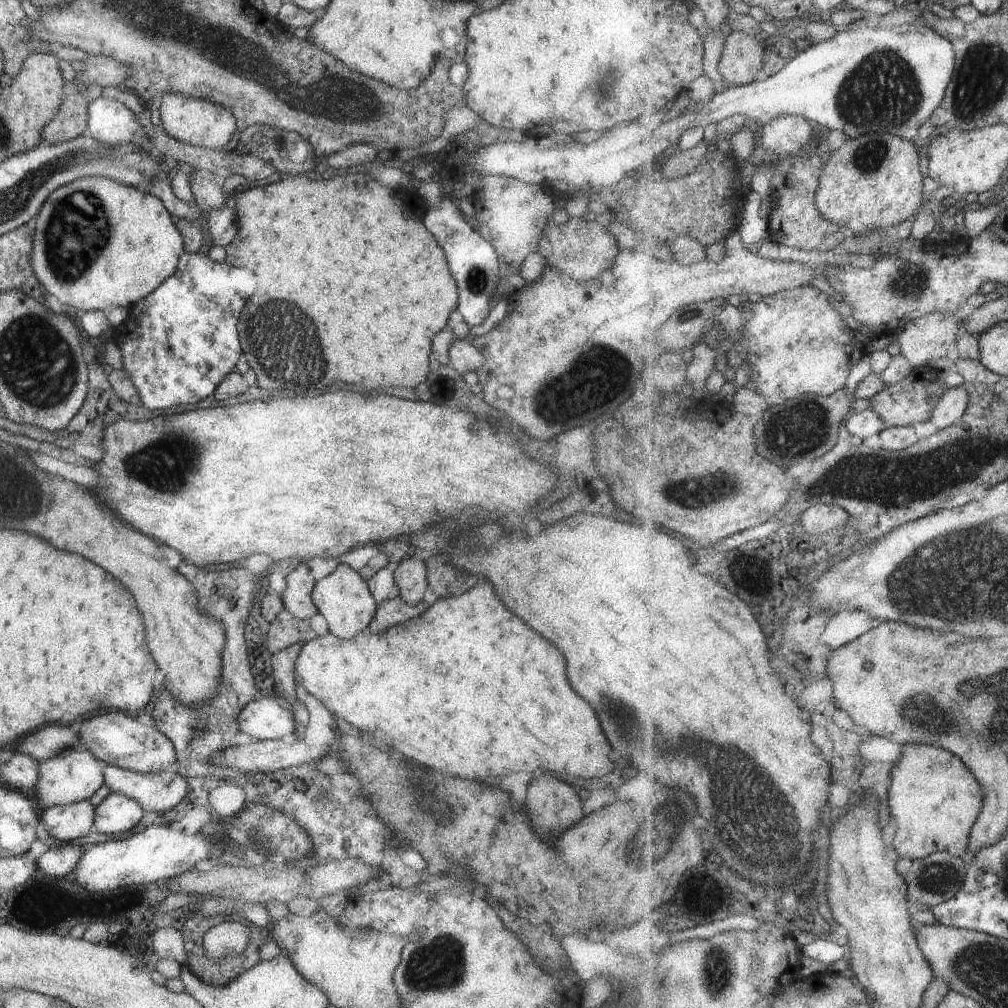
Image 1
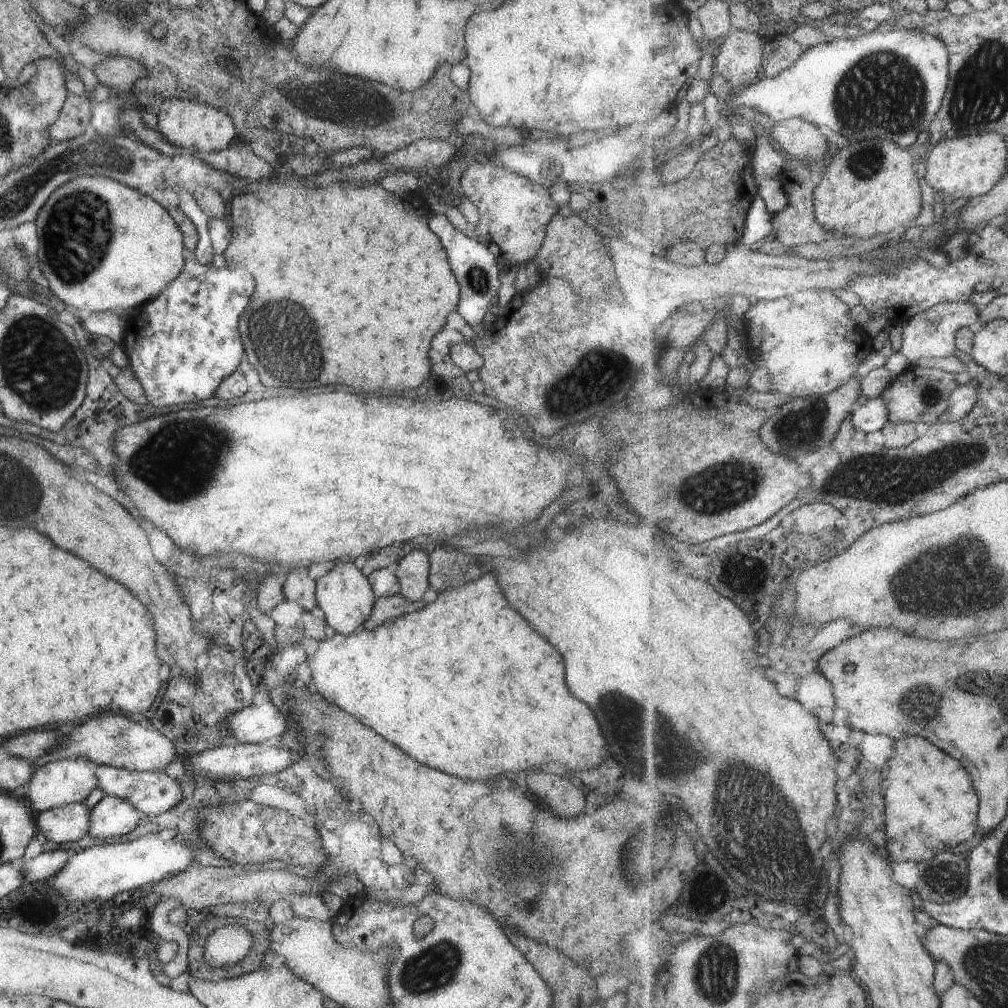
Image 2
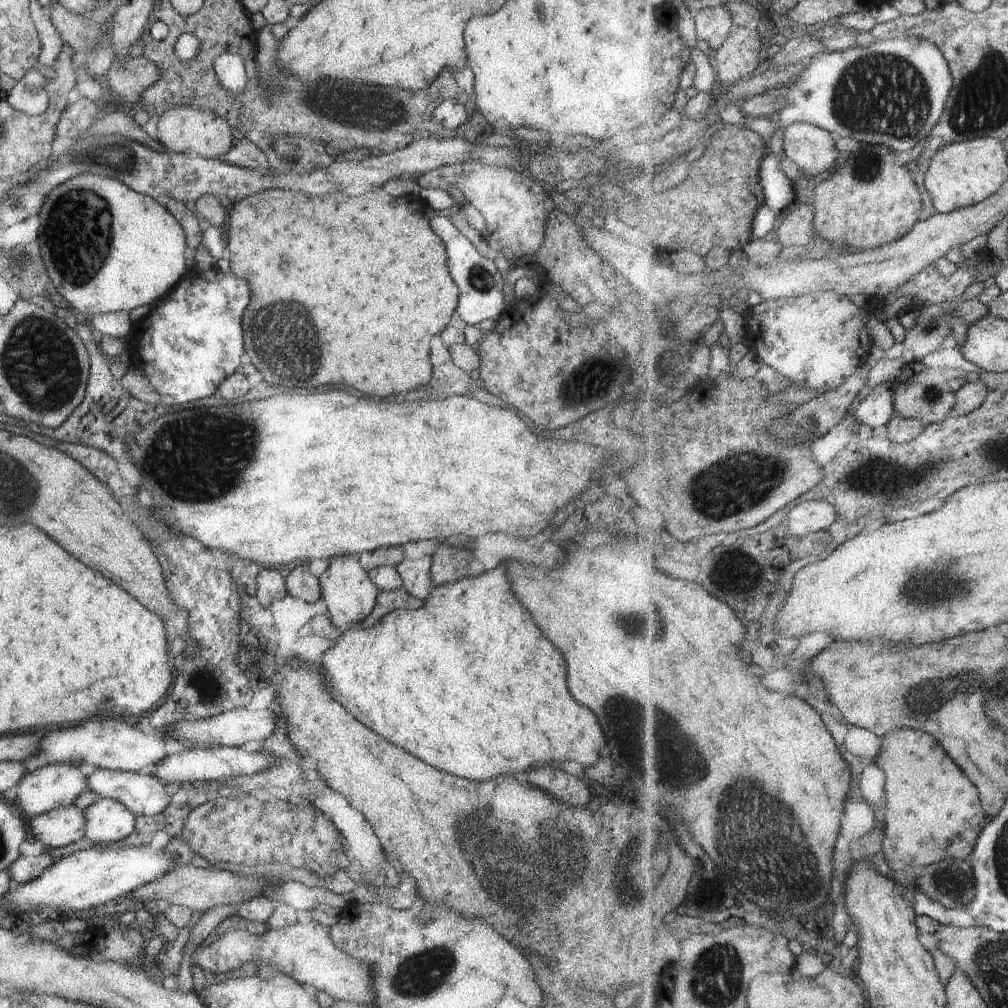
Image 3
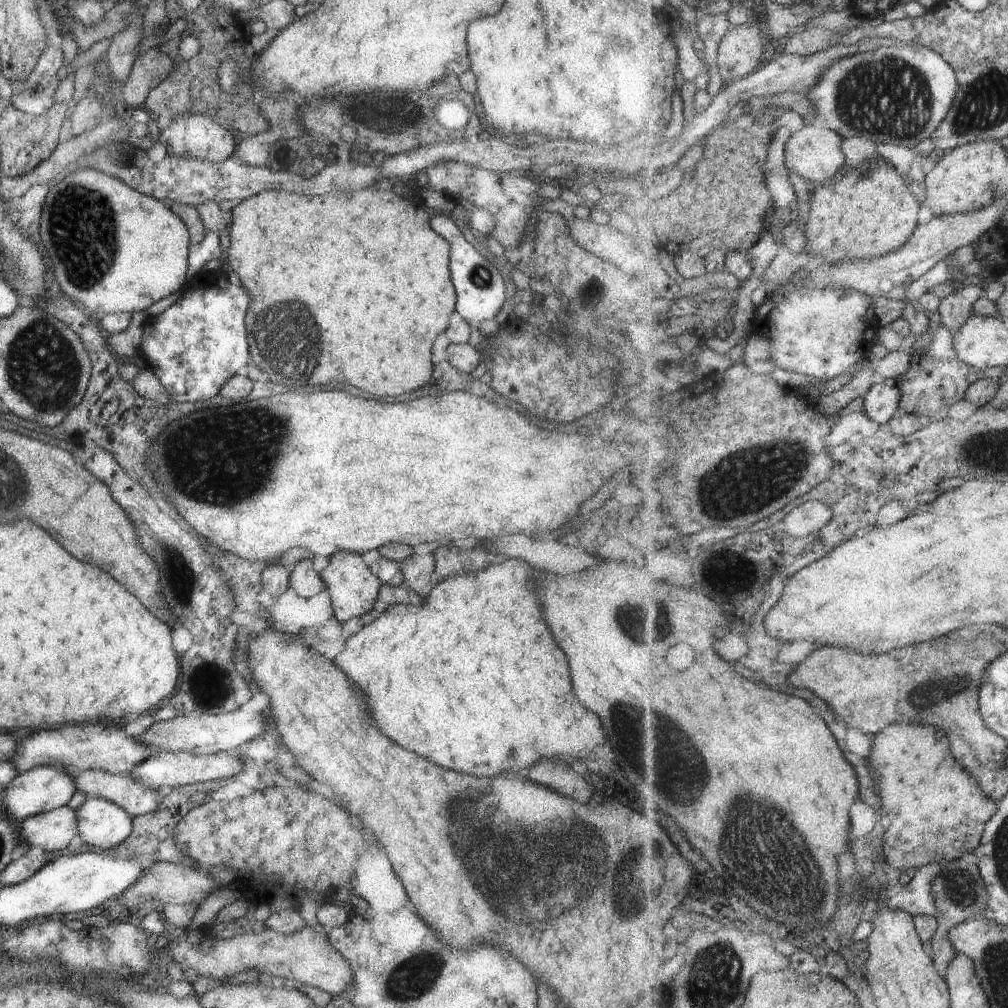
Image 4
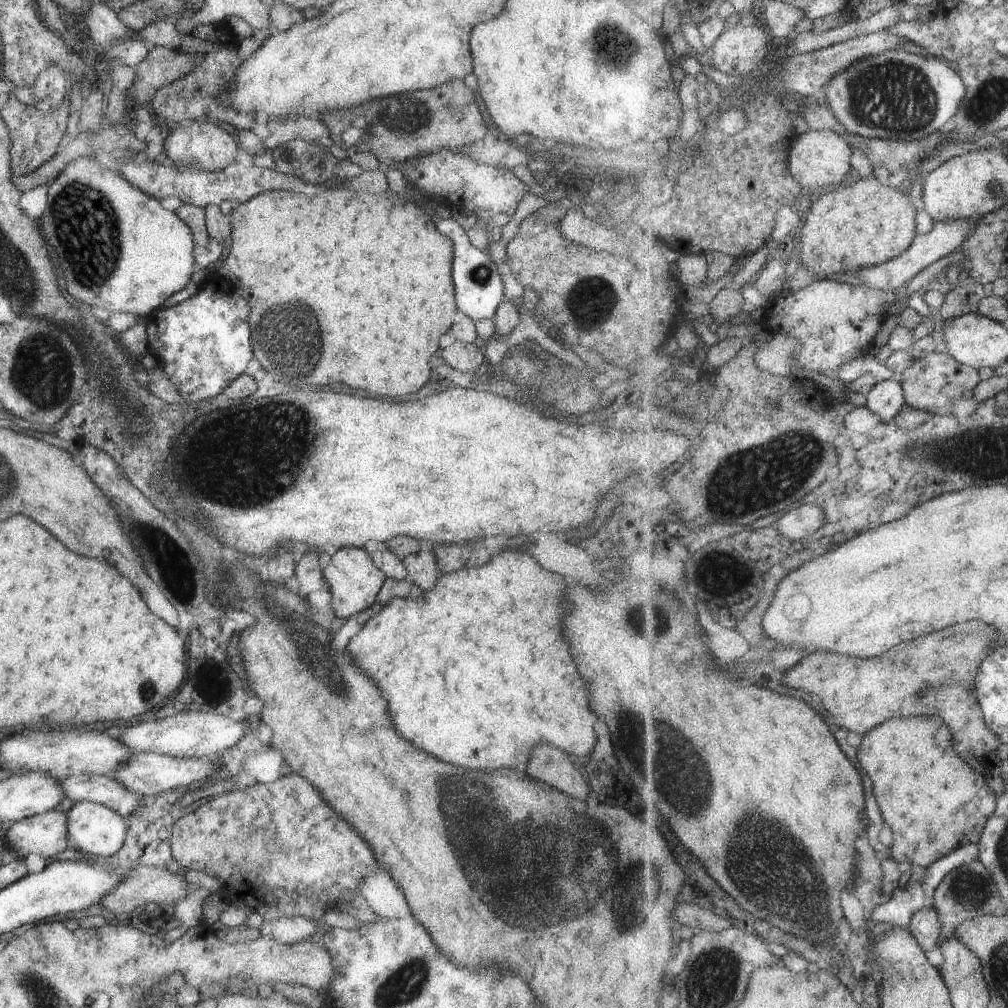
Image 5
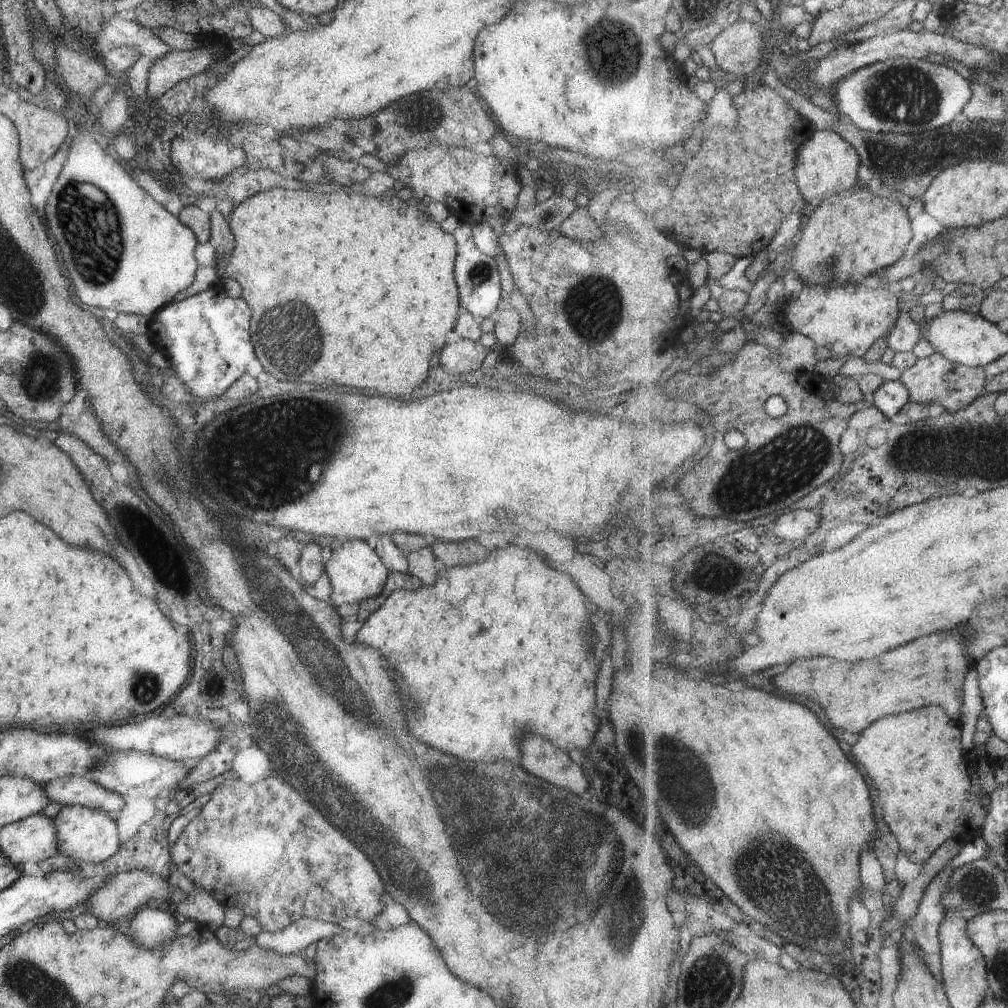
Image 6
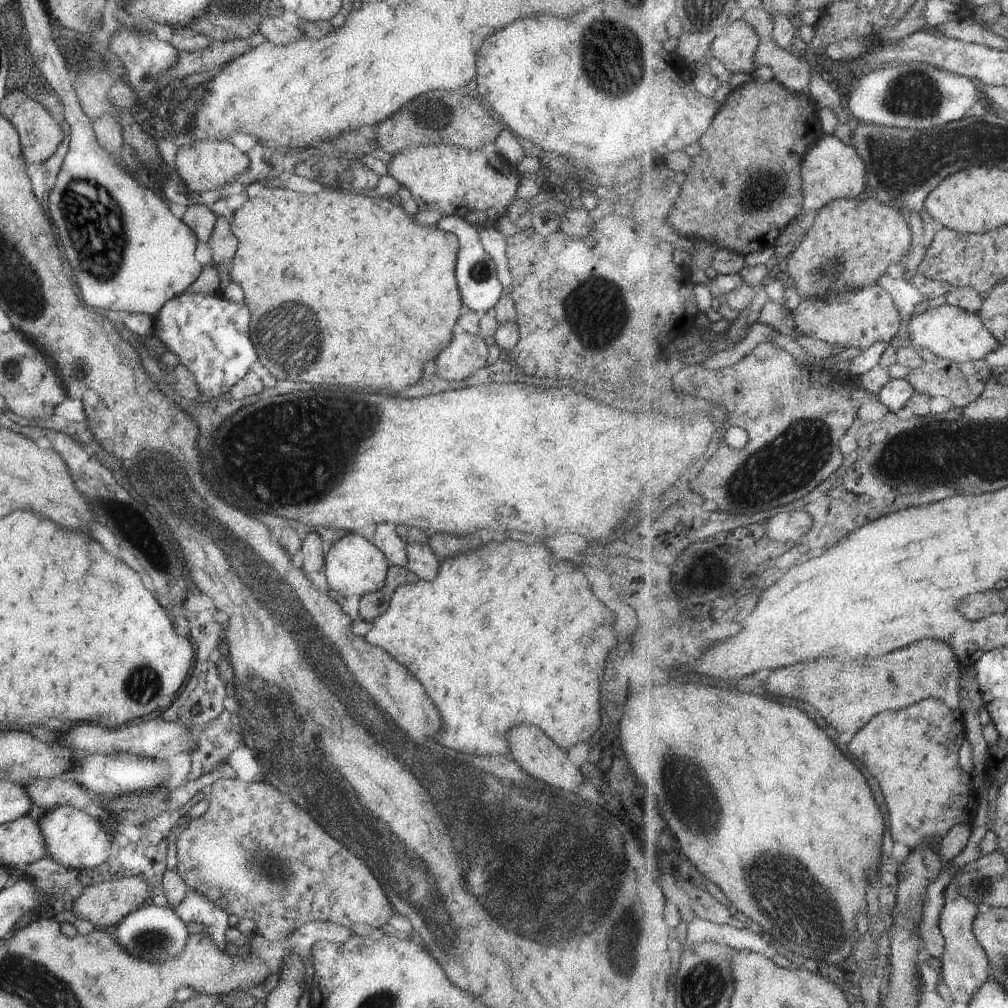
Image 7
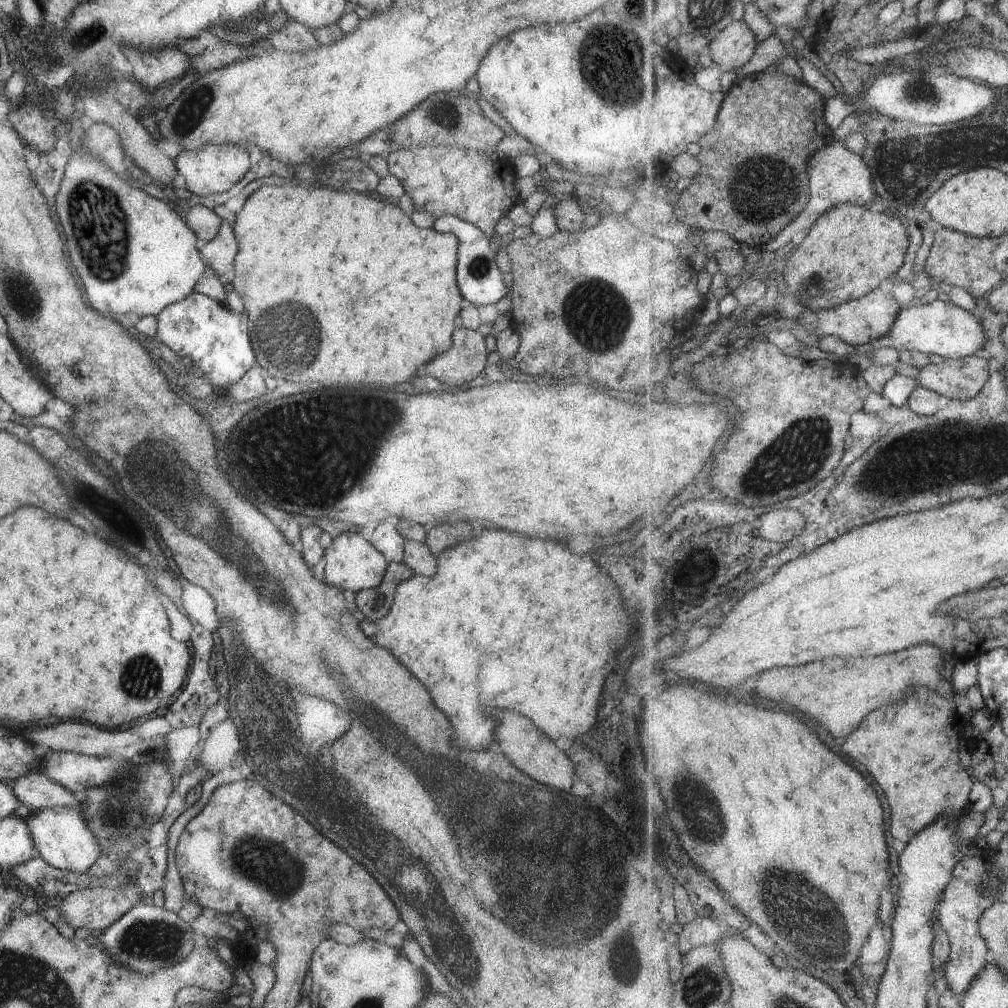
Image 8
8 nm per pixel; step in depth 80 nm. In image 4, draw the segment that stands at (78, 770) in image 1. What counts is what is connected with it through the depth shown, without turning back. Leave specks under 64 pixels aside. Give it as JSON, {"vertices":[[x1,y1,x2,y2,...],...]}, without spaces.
{"vertices":[[35,767,16,774,3,789,2,810,12,819,23,820,31,815,62,807,76,791,72,778,53,767]]}

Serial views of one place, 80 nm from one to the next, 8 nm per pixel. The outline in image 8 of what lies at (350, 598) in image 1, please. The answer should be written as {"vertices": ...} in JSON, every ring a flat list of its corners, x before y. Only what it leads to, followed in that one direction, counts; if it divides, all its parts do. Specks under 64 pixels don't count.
{"vertices":[[353,530,341,532,332,538,331,544,323,549,322,556,324,557,324,581,328,585,354,593,378,585,388,563,368,540,361,537,359,533,354,533]]}

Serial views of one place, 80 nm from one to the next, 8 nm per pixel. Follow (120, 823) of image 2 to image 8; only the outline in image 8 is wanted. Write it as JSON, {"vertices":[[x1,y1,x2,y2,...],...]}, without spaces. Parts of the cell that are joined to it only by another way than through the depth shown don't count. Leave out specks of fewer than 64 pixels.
{"vertices":[[47,807,31,811,23,820,31,835,35,855,53,868,83,873,101,855,94,834,76,811,67,807]]}

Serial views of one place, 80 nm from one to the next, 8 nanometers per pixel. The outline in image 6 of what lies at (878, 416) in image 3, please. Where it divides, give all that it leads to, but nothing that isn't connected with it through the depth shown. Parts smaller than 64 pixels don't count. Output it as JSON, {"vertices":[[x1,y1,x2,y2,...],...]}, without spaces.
{"vertices":[[885,381,874,394,871,404,875,405,887,419,895,418,903,407,912,400,910,390,903,381]]}

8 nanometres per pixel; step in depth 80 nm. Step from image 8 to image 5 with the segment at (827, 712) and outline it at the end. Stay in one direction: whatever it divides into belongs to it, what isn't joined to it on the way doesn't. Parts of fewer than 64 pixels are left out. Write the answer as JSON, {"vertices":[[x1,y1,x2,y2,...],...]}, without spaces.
{"vertices":[[957,624,957,626,951,626,951,628,943,630,943,632,935,632,935,634,931,634,931,636,919,638,919,640,915,640,915,642,905,642,905,644,893,648,891,652,885,652,883,656,873,658,873,660,857,660,857,658,835,656,835,654,829,654,829,652,823,651,817,652,817,654,809,654,809,656,803,656,803,660,801,660,791,672,785,674,783,684,785,684,787,688,803,690,803,692,809,692,809,694,821,698,822,702,825,702,825,706,831,710,831,716,833,716,835,724,839,724,839,726,843,726,843,728,847,726,849,730,853,730,853,732,857,732,857,734,867,734,871,728,877,728,879,724,883,724,883,722,889,720,889,718,917,716,917,714,939,714,939,716,947,722,947,726,951,728,951,732,955,732,955,748,959,748,959,754,974,768,975,771,986,777,988,785,992,788,992,791,995,792,995,794,1000,795,1005,790,1007,782,1005,781,1005,784,1003,784,1003,778,1001,778,1001,764,995,757,995,754,997,754,997,746,1002,743,1002,740,987,726,986,720,984,719,984,712,980,707,979,697,975,693,976,676,978,675,979,667,982,666,983,659,985,659,989,653,992,653,995,649,999,648,999,646,993,648,993,640,997,638,997,632,995,632,993,628,995,627,989,624,987,624,987,626,983,626,983,624]]}

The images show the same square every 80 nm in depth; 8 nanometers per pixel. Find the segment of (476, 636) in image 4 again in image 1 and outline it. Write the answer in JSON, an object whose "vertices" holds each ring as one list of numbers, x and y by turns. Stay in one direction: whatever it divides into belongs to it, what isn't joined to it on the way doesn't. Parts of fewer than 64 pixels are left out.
{"vertices":[[479,582,467,592,459,596,437,599,421,614,412,617,409,621,387,628,379,634,359,632,349,639,339,639,330,633,319,636,303,643,295,659,293,667,293,680,299,678,300,686,305,692,316,700,319,700,325,709,333,716,333,719,343,720,358,730,359,734,374,740,383,748,395,748,405,758,415,760,423,764,425,768,439,770,443,774,453,774,465,780,483,780,487,776,503,776,511,772,531,772,535,768,547,768,549,772,555,772,559,776,593,776,593,768,599,766,599,754,609,752,609,744,605,742,605,736,599,728,599,722,591,710,591,706,579,698,567,682,565,676,565,660,559,654,555,646,551,646,547,640,543,640,539,634,535,634,531,628,527,628,515,614,511,614,503,602,493,594,489,582]]}

